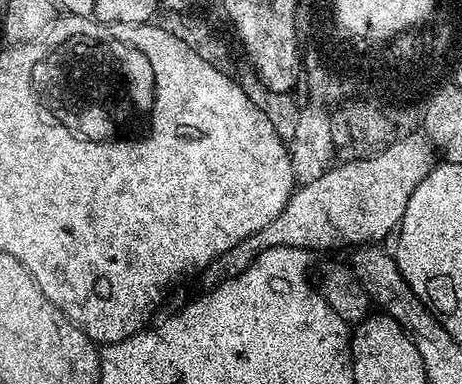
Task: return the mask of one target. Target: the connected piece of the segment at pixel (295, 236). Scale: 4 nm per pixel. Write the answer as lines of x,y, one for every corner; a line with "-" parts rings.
402,142
394,152
363,166
342,168
318,184
308,186
294,200
289,200
280,216
260,232
246,237
230,248
223,257
203,270
200,275
203,291
213,290
227,278
238,278
258,258
259,250
270,247
300,247
310,252
330,250
350,244
372,244
384,239
401,225
407,206
413,201
420,181
436,164
436,155
423,142

